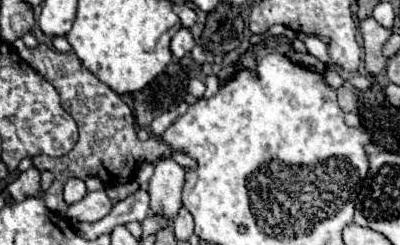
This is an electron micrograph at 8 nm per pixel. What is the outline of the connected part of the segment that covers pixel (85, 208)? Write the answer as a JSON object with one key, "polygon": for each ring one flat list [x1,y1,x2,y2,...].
{"polygon":[[97,190,97,192,89,192,83,200,75,202,75,206,69,206,65,216,73,226,77,226,79,222,101,220,111,212,111,208,113,208,113,202,105,194,105,190]]}

